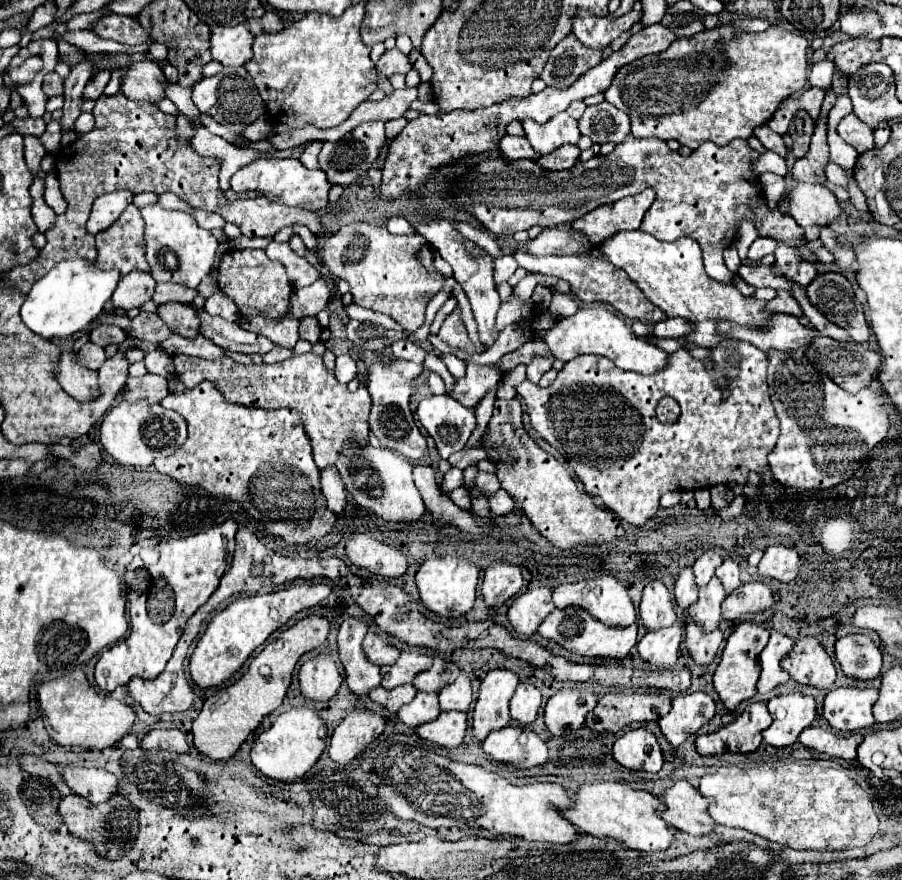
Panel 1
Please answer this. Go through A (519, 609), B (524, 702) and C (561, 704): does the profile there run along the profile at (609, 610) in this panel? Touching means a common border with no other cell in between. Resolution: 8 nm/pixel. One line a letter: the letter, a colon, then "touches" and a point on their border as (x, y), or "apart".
A: touches (552, 599)
B: apart
C: apart

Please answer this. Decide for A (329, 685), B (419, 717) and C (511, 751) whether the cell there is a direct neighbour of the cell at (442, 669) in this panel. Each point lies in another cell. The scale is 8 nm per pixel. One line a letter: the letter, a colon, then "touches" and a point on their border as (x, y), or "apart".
A: apart
B: touches (426, 691)
C: apart

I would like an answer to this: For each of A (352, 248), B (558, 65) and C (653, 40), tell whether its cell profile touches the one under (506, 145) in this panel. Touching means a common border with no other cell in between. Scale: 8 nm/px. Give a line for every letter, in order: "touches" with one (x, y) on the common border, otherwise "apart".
A: apart
B: apart
C: touches (498, 142)

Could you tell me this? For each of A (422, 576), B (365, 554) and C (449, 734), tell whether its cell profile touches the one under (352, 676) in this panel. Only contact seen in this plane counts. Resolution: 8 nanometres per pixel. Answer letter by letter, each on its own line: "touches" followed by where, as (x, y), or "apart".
A: apart
B: apart
C: apart

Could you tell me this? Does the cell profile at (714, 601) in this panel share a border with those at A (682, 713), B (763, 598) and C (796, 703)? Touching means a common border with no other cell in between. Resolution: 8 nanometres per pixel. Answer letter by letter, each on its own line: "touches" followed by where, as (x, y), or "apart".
A: apart
B: touches (720, 605)
C: apart

